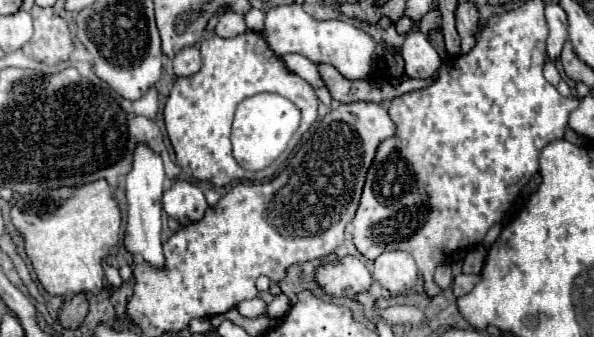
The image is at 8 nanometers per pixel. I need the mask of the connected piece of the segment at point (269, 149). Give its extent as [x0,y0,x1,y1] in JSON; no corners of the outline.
[233,93,298,170]

